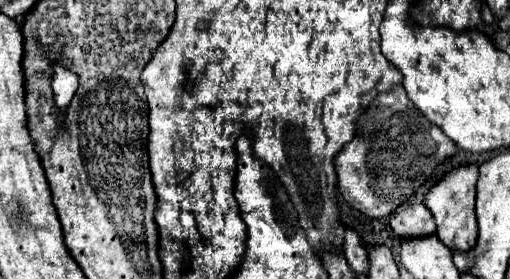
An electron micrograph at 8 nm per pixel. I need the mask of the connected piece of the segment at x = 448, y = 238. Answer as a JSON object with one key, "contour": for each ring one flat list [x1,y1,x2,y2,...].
{"contour":[[465,164,449,170,441,180,437,180,425,194,425,204,433,212,437,222,437,236,449,248,471,250,477,244,477,220,475,220,475,184,477,184,477,164]]}

